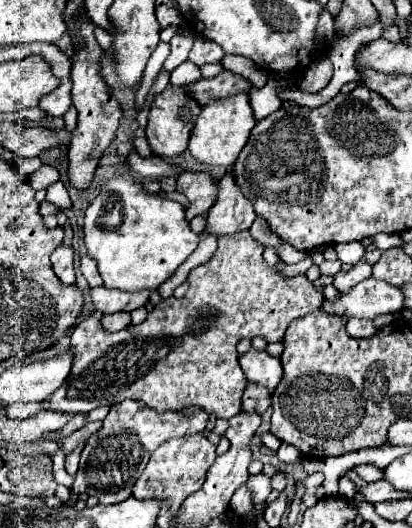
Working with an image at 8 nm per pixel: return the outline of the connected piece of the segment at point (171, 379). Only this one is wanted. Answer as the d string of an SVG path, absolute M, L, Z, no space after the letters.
M240 231L240 233L234 233L234 235L220 237L220 239L218 239L218 251L214 253L212 261L206 263L206 265L196 267L194 271L190 271L190 275L188 275L188 281L190 281L188 293L186 293L182 299L174 299L174 297L172 297L172 299L160 301L160 303L154 307L154 311L148 313L148 317L146 317L144 323L140 323L140 325L130 325L130 329L122 329L122 331L118 331L118 333L108 333L108 331L104 331L102 323L100 323L96 317L86 317L86 319L74 329L74 333L72 333L72 337L70 337L70 349L72 349L72 357L74 357L72 371L70 371L70 375L66 377L66 383L62 383L62 387L60 387L58 391L54 391L54 395L50 395L50 399L44 401L46 409L48 409L48 411L62 411L62 413L76 413L76 411L88 413L88 411L92 411L92 409L96 409L96 407L102 407L102 405L108 405L108 407L110 407L110 405L120 403L120 401L124 401L124 399L140 399L140 401L144 401L148 407L156 409L158 413L182 411L182 409L192 407L192 405L202 407L204 411L214 413L216 417L222 417L222 419L230 419L230 417L234 417L236 413L240 413L240 409L242 409L242 393L244 393L244 389L246 389L246 385L248 385L248 379L244 377L244 371L242 371L240 365L238 365L238 353L236 353L238 341L240 341L242 337L256 337L256 335L264 335L270 343L272 343L272 341L282 341L288 325L290 325L296 317L302 317L302 315L306 315L306 313L310 313L310 311L318 311L320 305L322 305L322 301L324 301L324 295L314 287L314 283L310 283L310 281L306 279L306 275L300 275L300 277L294 277L294 279L284 279L278 271L274 271L272 267L268 267L266 261L264 261L262 267L258 267L258 273L256 273L254 261L252 261L252 263L246 263L248 259L264 259L264 257L262 257L262 245L256 243L256 241L250 237L248 231Z

